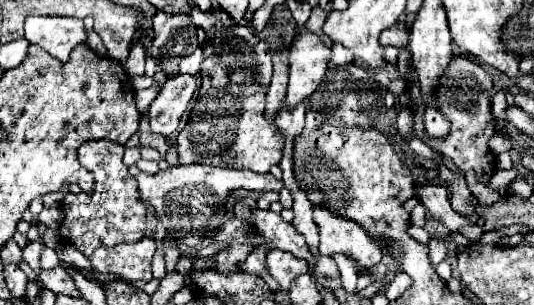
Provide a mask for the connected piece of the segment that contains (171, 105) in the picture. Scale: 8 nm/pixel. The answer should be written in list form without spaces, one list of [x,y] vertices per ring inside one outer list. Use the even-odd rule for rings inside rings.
[[[176,75],[168,79],[158,93],[156,101],[152,101],[148,115],[150,115],[150,129],[164,137],[176,133],[182,113],[196,91],[196,77],[194,75]],[[156,103],[162,109],[156,109]]]

